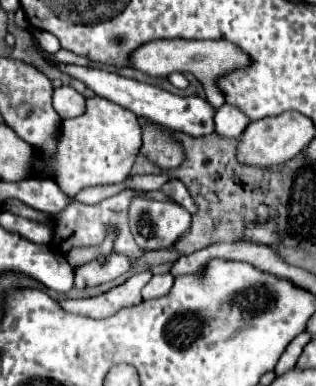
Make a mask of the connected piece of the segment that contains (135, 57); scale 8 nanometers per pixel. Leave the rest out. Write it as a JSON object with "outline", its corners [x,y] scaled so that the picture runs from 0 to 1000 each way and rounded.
{"outline":[[[497,101],[478,111],[446,117],[440,127],[415,132],[402,148],[402,174],[434,179],[446,189],[484,194],[484,199],[528,199],[554,184],[566,189],[611,189],[649,225],[655,241],[655,262],[693,282],[712,262],[706,246],[693,246],[693,236],[680,231],[680,205],[693,194],[712,194],[718,184],[763,174],[769,163],[782,163],[782,142],[769,142],[744,117],[731,117],[725,106],[598,106],[598,101]]]}

